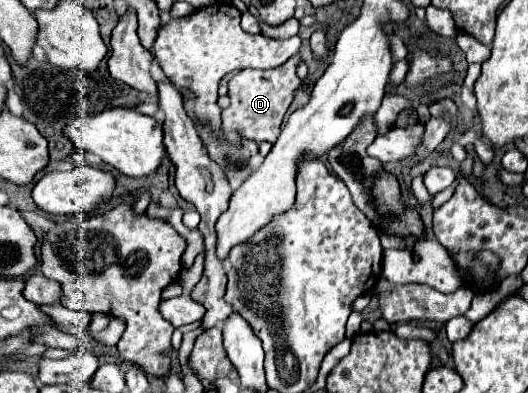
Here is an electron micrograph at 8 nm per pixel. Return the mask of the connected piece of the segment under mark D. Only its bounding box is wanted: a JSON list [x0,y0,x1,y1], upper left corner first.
[221,54,301,142]

